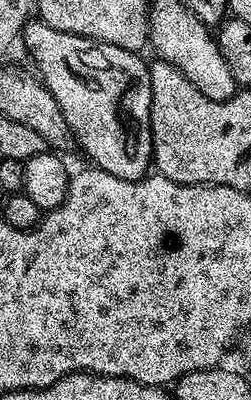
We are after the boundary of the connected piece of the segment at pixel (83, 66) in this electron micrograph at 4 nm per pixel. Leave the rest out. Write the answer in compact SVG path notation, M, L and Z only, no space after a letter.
M40 18L30 19L25 25L23 44L24 40L26 50L33 55L32 67L59 102L76 147L81 147L96 167L115 174L115 178L139 180L146 175L145 167L153 164L149 64L131 50L56 32Z

